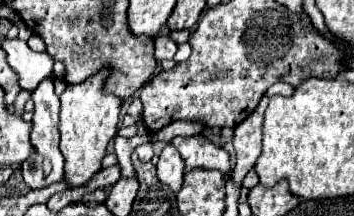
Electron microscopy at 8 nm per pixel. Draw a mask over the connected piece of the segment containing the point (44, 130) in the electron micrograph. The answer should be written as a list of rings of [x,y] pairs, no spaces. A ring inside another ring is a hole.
[[[43,79],[39,87],[33,91],[31,99],[35,101],[35,115],[33,115],[33,129],[31,129],[31,145],[35,149],[29,159],[23,161],[21,173],[29,189],[41,189],[51,183],[63,181],[63,155],[59,151],[59,97],[53,93],[53,81]]]

